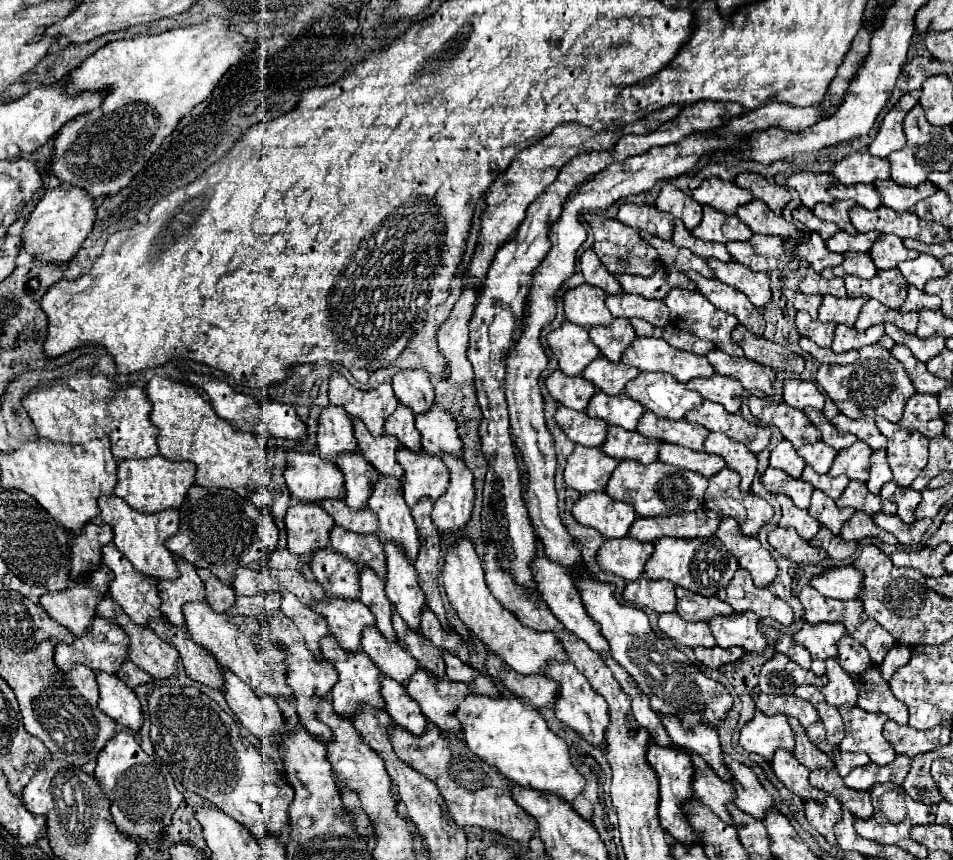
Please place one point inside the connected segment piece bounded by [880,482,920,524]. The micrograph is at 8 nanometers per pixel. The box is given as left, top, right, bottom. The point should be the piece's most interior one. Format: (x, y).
(906, 499)

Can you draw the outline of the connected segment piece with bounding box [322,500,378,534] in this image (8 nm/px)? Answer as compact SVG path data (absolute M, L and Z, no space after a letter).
M340 500L340 502L324 502L322 508L344 530L350 530L350 532L356 532L356 534L372 534L372 532L376 532L376 526L378 526L376 514L372 514L368 508L364 508L360 512L352 512L352 510L348 510L344 500Z

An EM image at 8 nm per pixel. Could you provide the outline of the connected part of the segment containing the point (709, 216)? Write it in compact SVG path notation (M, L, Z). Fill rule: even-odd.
M704 210L704 218L700 226L696 226L692 234L700 240L710 240L720 244L726 244L732 240L744 242L752 236L748 226L744 226L744 222L740 222L736 214L732 214L732 218L724 218L724 214L716 214L716 210Z

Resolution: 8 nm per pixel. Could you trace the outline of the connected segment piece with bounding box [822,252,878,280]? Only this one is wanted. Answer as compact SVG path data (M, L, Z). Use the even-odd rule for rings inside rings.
M848 252L844 254L844 264L840 264L838 268L828 268L822 272L822 276L826 280L830 278L836 278L836 276L858 276L858 278L864 278L864 280L870 280L874 278L876 274L876 266L872 266L872 258L868 254L860 254L860 252Z

